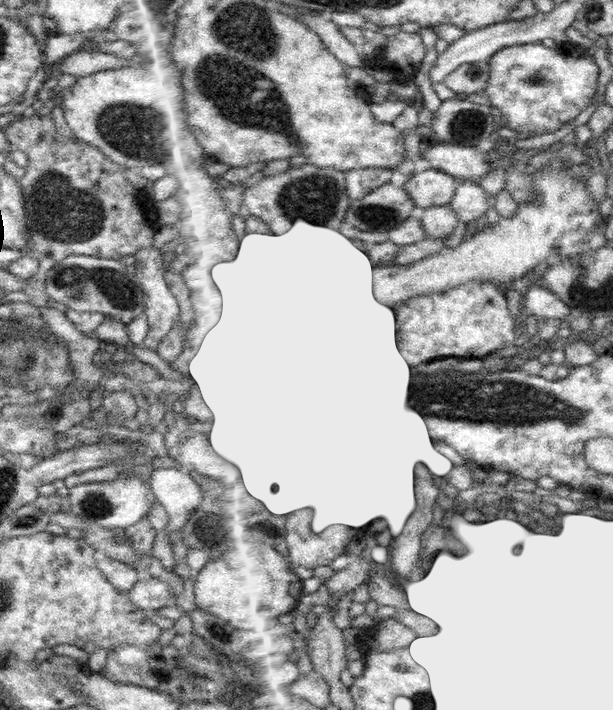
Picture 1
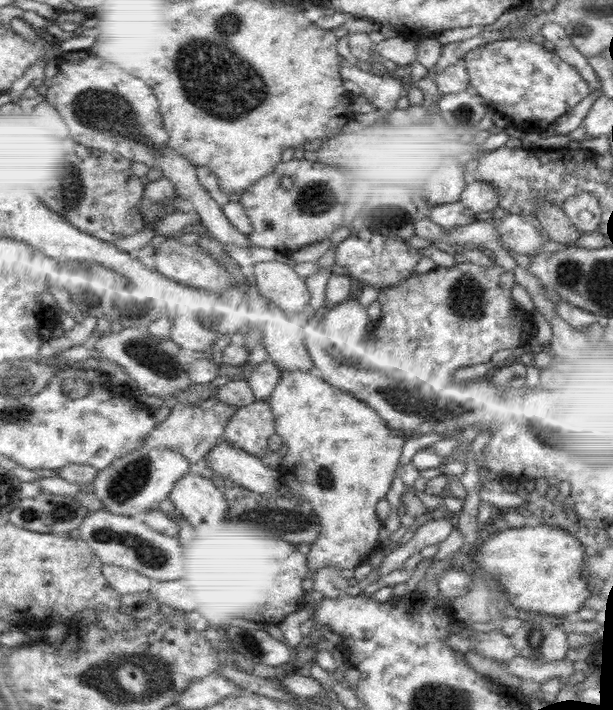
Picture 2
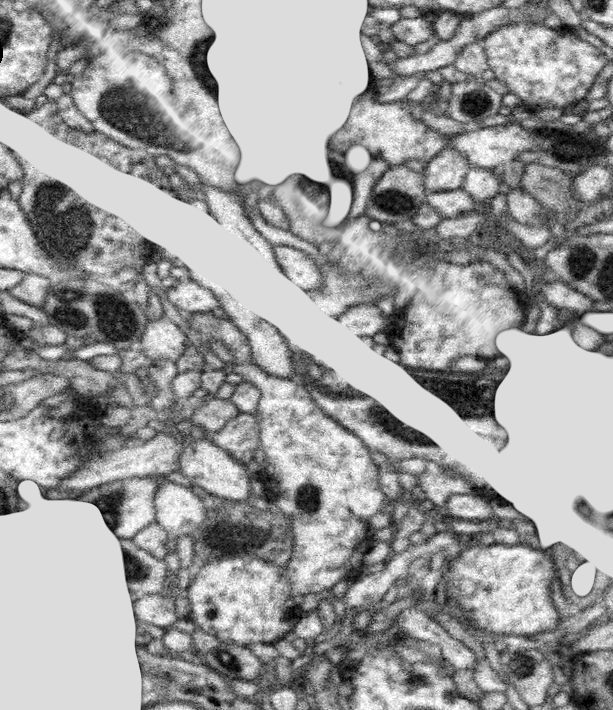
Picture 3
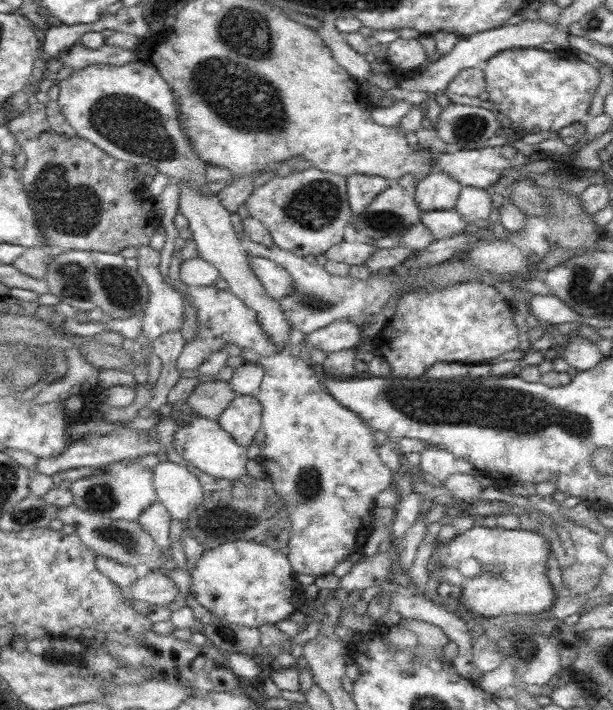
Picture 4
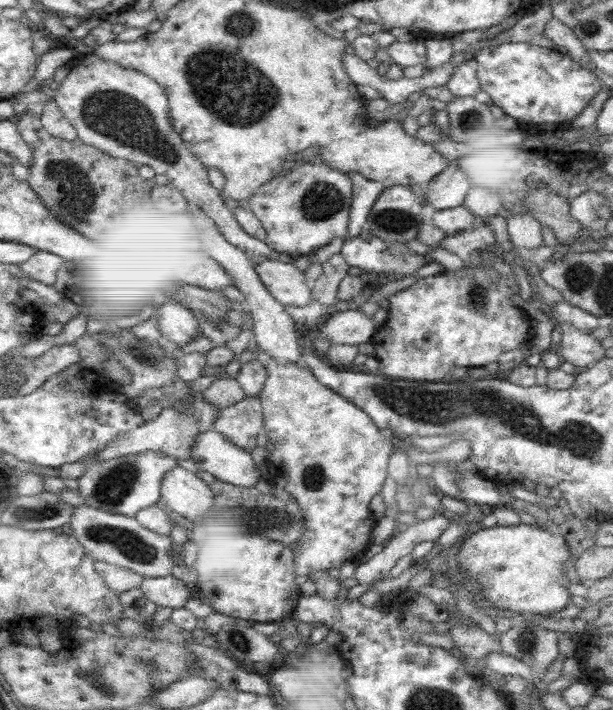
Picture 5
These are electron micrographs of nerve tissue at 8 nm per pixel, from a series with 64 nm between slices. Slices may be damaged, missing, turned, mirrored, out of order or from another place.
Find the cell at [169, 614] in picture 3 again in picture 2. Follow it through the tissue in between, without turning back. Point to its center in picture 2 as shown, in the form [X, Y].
[179, 594]

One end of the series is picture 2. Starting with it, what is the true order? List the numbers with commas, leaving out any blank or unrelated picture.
2, 5, 3, 4, 1

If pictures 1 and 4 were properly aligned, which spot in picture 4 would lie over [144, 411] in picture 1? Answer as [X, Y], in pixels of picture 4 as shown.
[143, 406]

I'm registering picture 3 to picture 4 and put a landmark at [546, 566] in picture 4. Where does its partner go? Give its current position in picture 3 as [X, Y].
[543, 585]

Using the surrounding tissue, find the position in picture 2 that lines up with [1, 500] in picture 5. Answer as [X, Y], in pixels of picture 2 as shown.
[9, 502]

